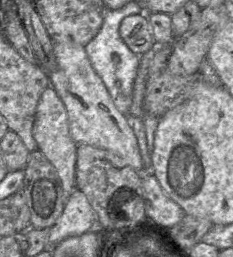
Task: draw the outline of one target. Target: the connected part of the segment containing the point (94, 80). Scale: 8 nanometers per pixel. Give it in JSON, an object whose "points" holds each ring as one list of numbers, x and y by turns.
{"points":[[54,43,56,70,47,74,53,88,65,106,68,127,76,144,87,144,111,151,140,174,145,174,137,138,126,117,114,106,101,78,93,70,84,47,74,43]]}

